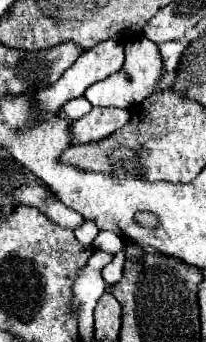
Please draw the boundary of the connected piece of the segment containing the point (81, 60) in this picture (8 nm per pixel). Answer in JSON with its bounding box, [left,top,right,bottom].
[36,41,124,113]

